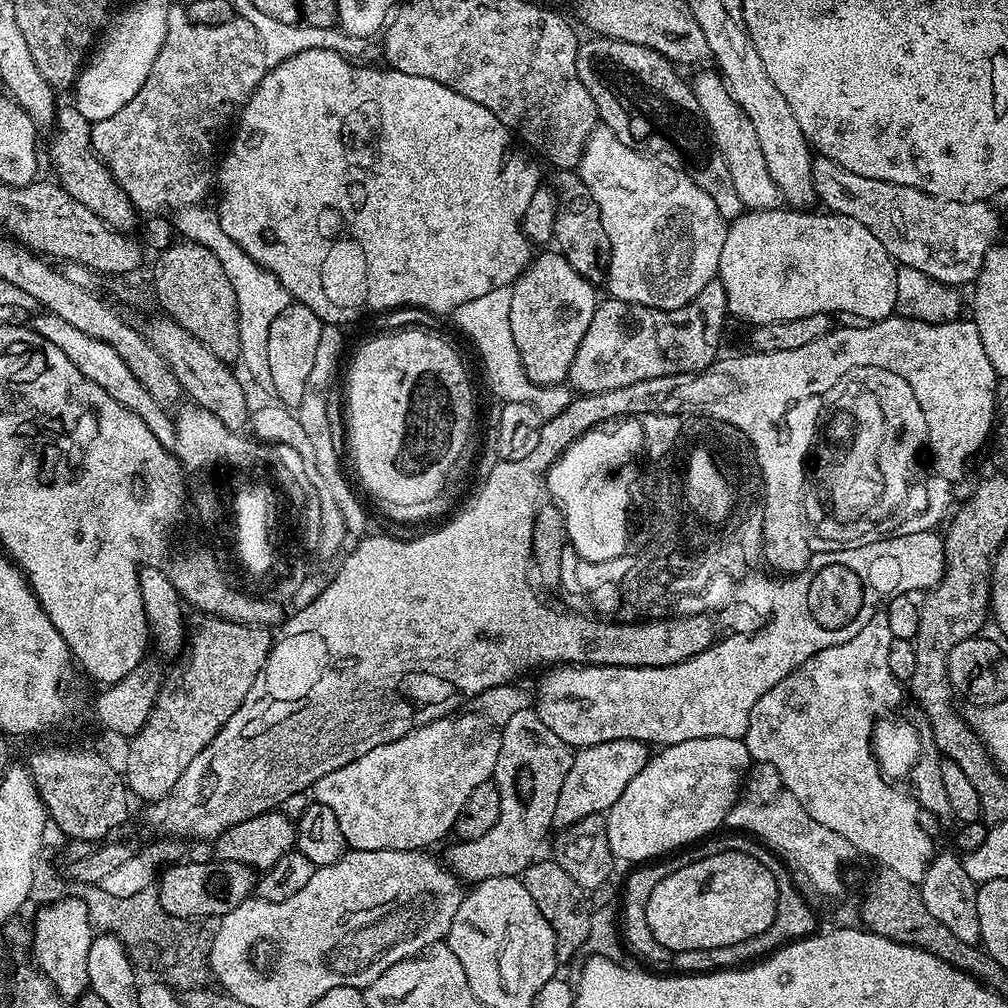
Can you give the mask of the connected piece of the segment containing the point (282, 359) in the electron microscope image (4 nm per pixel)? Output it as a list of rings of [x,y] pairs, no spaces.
[[[289,302],[286,310],[270,322],[266,338],[266,351],[270,361],[271,395],[286,408],[299,408],[306,394],[306,381],[310,379],[310,370],[314,370],[314,358],[318,351],[318,341],[322,338],[324,321],[310,310],[310,306]]]

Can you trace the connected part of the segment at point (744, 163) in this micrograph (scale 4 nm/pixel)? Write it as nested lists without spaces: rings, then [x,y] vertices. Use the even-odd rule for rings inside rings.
[[[715,70],[700,72],[696,77],[691,77],[690,83],[698,98],[698,106],[706,121],[711,142],[724,159],[745,209],[770,210],[777,207],[781,203],[780,191],[778,186],[774,186],[774,180],[770,178],[766,168],[765,154],[762,152],[761,143],[758,142],[754,124],[734,102],[734,98],[730,98],[720,73]]]

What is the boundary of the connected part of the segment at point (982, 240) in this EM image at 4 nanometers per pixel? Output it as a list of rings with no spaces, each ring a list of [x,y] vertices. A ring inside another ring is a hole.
[[[817,155],[812,161],[816,199],[837,216],[858,218],[886,246],[897,265],[914,266],[930,278],[953,286],[971,285],[986,254],[997,243],[1000,216],[991,203],[938,201],[910,186],[850,174],[838,162]]]

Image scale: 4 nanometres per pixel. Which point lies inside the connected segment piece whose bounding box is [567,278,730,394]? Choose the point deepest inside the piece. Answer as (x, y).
(626, 343)

